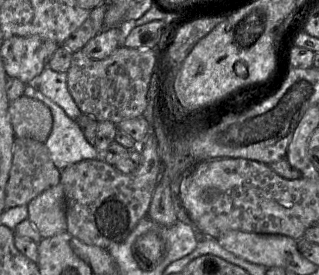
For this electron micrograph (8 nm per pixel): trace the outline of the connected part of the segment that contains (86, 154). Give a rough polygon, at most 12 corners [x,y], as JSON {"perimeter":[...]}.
{"perimeter":[[32,85],[24,96],[51,111],[44,143],[59,170],[97,159],[75,120]]}

